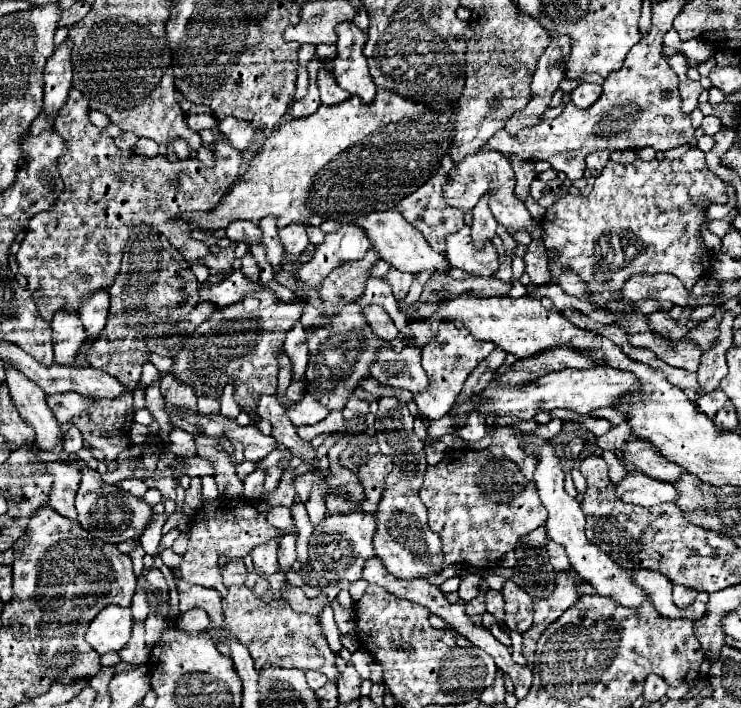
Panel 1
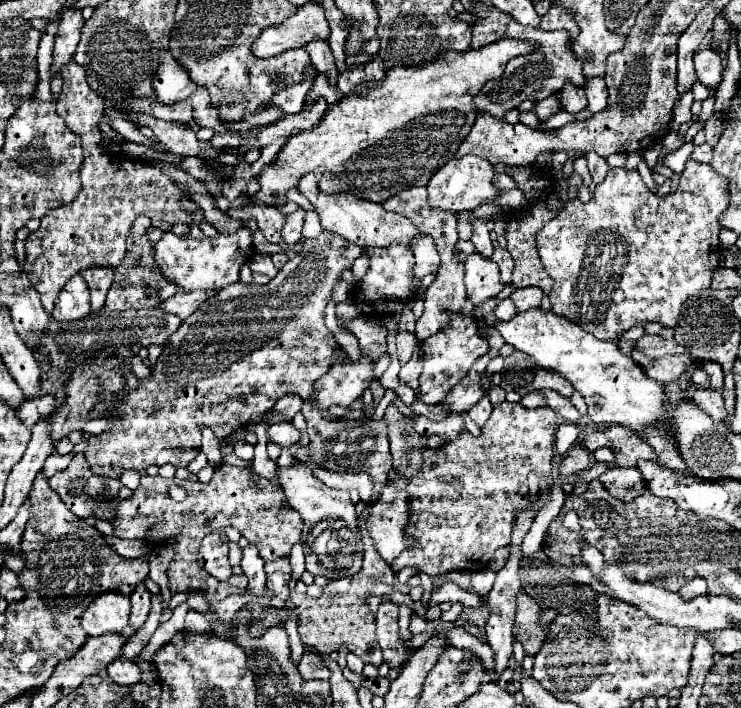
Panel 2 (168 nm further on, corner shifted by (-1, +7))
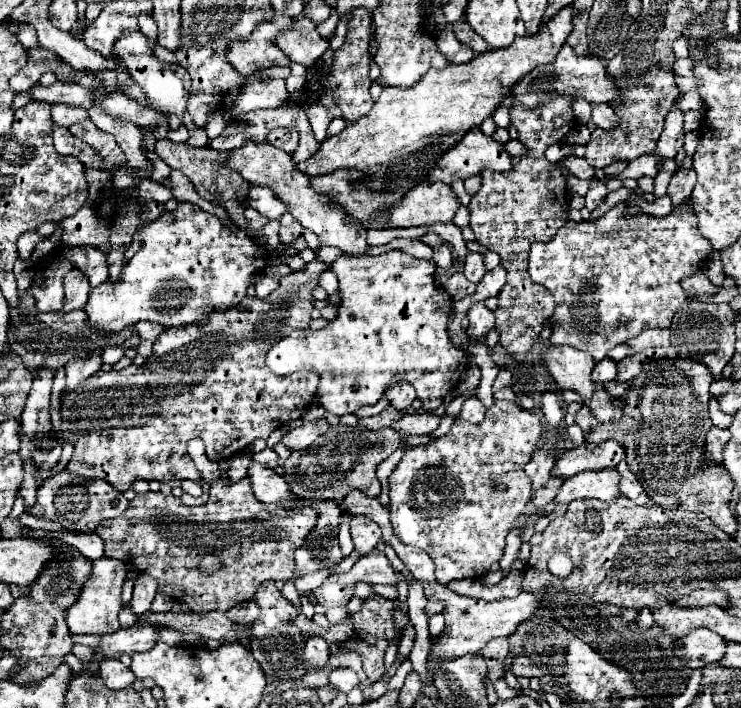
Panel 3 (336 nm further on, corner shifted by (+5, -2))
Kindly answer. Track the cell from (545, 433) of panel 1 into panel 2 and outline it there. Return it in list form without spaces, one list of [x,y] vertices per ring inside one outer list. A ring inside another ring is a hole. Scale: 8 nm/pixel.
[[[504,401],[494,407],[494,413],[480,429],[480,435],[470,435],[466,428],[456,441],[444,443],[440,449],[422,451],[422,467],[408,485],[408,535],[418,541],[416,547],[404,549],[390,567],[398,573],[404,567],[416,567],[426,575],[442,575],[450,571],[480,571],[486,569],[494,551],[508,545],[512,535],[512,519],[528,505],[528,473],[536,471],[544,481],[552,477],[554,435],[558,415],[550,407],[526,409],[520,403]]]

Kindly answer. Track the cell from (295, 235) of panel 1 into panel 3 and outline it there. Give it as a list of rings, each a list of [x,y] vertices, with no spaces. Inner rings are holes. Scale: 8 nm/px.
[[[286,212],[282,218],[280,218],[280,222],[282,222],[282,226],[280,226],[280,242],[284,244],[284,246],[288,246],[288,244],[292,244],[300,234],[302,234],[302,224],[290,214],[290,212]]]

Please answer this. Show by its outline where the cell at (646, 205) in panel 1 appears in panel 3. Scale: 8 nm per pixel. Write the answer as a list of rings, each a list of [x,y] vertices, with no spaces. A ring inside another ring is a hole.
[[[684,200],[664,218],[650,214],[626,214],[630,202],[620,202],[614,208],[606,210],[598,220],[568,220],[550,242],[532,242],[530,246],[530,264],[528,272],[536,284],[546,286],[554,298],[556,308],[552,314],[552,344],[570,344],[578,350],[586,350],[600,362],[614,346],[636,338],[642,330],[648,328],[668,328],[670,318],[678,312],[690,298],[680,286],[684,276],[702,272],[714,248],[698,232],[696,216],[692,202]]]

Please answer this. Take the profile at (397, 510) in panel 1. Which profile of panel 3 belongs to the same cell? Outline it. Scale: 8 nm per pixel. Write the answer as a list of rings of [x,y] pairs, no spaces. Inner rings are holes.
[[[352,518],[350,532],[352,532],[352,540],[354,540],[354,546],[356,546],[356,552],[360,556],[370,554],[382,542],[380,526],[376,522],[368,520],[368,518]]]

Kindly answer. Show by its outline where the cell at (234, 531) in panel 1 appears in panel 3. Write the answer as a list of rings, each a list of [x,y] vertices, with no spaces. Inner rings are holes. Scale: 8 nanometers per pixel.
[[[246,476],[238,482],[230,478],[214,480],[210,484],[210,498],[204,506],[192,508],[174,500],[168,510],[168,498],[176,496],[164,496],[162,492],[138,494],[122,518],[100,522],[96,534],[104,540],[106,556],[146,572],[158,582],[160,594],[186,602],[200,614],[206,610],[220,610],[220,604],[216,608],[216,598],[220,598],[220,578],[224,578],[224,590],[234,594],[234,604],[250,600],[264,580],[288,582],[294,572],[294,550],[302,546],[304,536],[316,525],[316,510],[308,504],[288,510],[254,498],[250,478]],[[210,552],[226,558],[223,576],[202,576],[196,570],[198,560]]]

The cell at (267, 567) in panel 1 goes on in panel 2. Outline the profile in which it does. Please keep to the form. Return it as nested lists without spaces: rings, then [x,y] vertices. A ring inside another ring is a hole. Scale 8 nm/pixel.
[[[246,545],[242,551],[242,571],[248,577],[249,589],[257,595],[265,595],[266,573],[264,571],[264,561],[256,553],[254,545]]]

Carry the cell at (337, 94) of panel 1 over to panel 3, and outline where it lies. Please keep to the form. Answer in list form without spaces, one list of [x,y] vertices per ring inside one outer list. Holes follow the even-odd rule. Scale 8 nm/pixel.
[[[304,16],[294,18],[294,28],[282,32],[276,44],[290,56],[292,62],[304,68],[314,68],[318,58],[330,48],[330,44],[316,32],[316,24]]]

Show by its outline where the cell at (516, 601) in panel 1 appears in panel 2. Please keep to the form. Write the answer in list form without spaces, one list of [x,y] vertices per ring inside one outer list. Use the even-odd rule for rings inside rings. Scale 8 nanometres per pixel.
[[[520,593],[516,621],[514,621],[514,637],[516,641],[522,643],[526,655],[532,655],[532,657],[540,651],[548,635],[548,629],[540,627],[540,621],[538,621],[540,613],[542,613],[540,605],[526,593]]]

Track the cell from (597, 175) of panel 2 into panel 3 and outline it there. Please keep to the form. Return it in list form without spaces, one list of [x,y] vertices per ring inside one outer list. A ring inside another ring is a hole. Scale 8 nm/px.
[[[598,178],[590,180],[590,188],[588,188],[588,194],[584,198],[586,200],[586,208],[594,210],[606,198],[606,194],[608,194],[608,188]]]

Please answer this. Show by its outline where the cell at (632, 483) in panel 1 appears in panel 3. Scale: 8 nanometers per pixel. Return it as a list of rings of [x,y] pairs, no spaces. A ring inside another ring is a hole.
[[[600,470],[600,472],[586,472],[568,478],[560,492],[556,494],[556,502],[572,502],[576,498],[598,498],[602,502],[616,502],[620,496],[618,490],[618,470]]]

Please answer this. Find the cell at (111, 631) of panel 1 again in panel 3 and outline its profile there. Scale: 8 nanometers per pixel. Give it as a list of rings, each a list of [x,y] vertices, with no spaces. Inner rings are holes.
[[[100,558],[94,560],[94,568],[92,568],[92,580],[86,582],[86,586],[82,588],[82,594],[78,596],[78,602],[74,602],[68,608],[68,628],[72,634],[96,634],[96,636],[104,636],[104,634],[112,634],[114,630],[118,630],[118,612],[122,610],[124,602],[120,598],[122,592],[122,584],[126,580],[128,568],[122,560],[114,560],[114,558]]]

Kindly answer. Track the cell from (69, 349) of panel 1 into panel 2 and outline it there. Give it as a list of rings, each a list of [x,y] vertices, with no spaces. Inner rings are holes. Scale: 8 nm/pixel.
[[[74,275],[64,289],[60,291],[60,297],[54,305],[52,317],[56,321],[76,321],[90,313],[90,293],[88,285],[82,279],[82,275]]]

